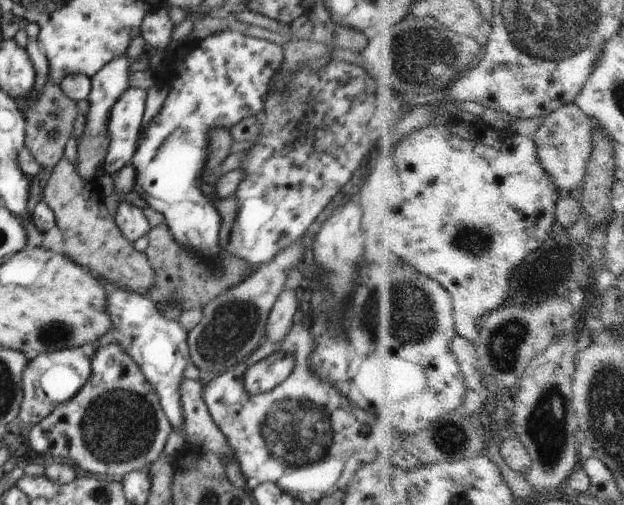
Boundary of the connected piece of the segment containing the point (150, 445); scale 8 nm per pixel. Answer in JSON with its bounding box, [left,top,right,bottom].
[28,344,173,482]

